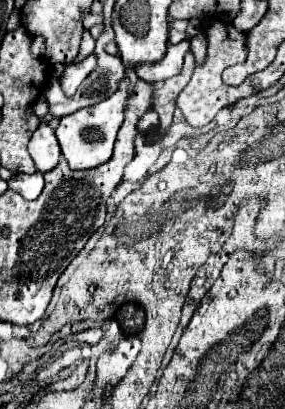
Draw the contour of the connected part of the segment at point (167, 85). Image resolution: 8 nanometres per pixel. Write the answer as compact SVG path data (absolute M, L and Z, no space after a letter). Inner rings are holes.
M188 51L186 57L184 57L184 69L182 69L178 75L166 79L162 85L158 85L158 87L154 89L152 109L154 109L154 111L158 113L158 117L160 117L160 125L158 125L156 137L164 135L164 133L170 129L170 125L172 125L172 113L174 113L174 101L176 101L178 93L188 85L194 65L196 65L196 63L194 63L194 55L192 55L192 51Z

